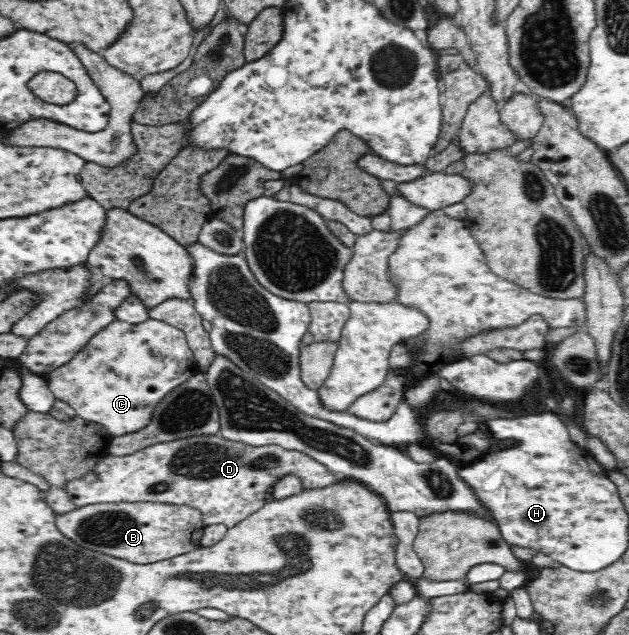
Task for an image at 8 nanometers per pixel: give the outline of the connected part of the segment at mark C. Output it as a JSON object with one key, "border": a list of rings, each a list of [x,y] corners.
{"border":[[[117,319],[117,322],[111,322],[107,328],[96,332],[66,365],[43,377],[55,398],[67,402],[79,417],[105,427],[111,437],[118,437],[149,426],[157,404],[199,372],[199,365],[183,331],[153,319],[135,325]]]}

